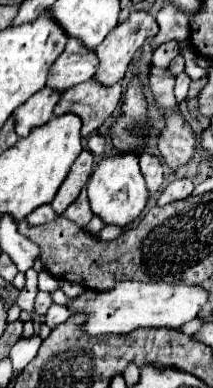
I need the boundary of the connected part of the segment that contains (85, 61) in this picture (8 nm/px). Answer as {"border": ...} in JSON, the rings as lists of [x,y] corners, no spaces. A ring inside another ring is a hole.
{"border":[[[69,39],[65,51],[53,63],[47,79],[47,87],[67,91],[69,87],[83,83],[95,75],[99,59],[93,49],[87,49],[79,39]]]}

